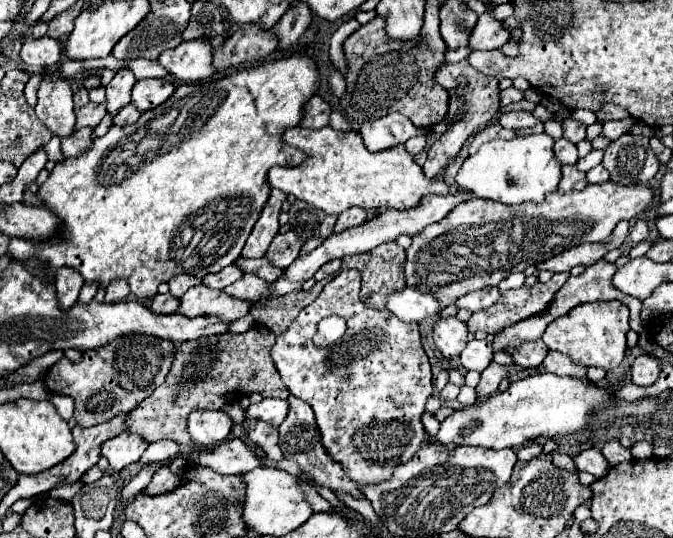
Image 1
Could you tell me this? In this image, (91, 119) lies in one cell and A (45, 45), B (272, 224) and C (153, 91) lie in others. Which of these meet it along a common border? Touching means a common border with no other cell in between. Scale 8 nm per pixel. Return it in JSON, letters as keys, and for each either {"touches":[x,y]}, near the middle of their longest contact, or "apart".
{"A":"apart","B":"apart","C":"apart"}

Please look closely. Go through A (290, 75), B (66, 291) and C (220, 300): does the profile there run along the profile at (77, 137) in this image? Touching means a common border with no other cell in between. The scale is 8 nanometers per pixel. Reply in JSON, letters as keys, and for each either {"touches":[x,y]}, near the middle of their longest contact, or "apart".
{"A":{"touches":[80,153]},"B":"apart","C":"apart"}

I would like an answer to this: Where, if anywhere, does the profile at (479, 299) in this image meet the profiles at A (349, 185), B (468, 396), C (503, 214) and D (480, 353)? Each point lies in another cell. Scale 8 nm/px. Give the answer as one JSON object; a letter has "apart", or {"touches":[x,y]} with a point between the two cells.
{"A":"apart","B":"apart","C":{"touches":[474,290]},"D":"apart"}

